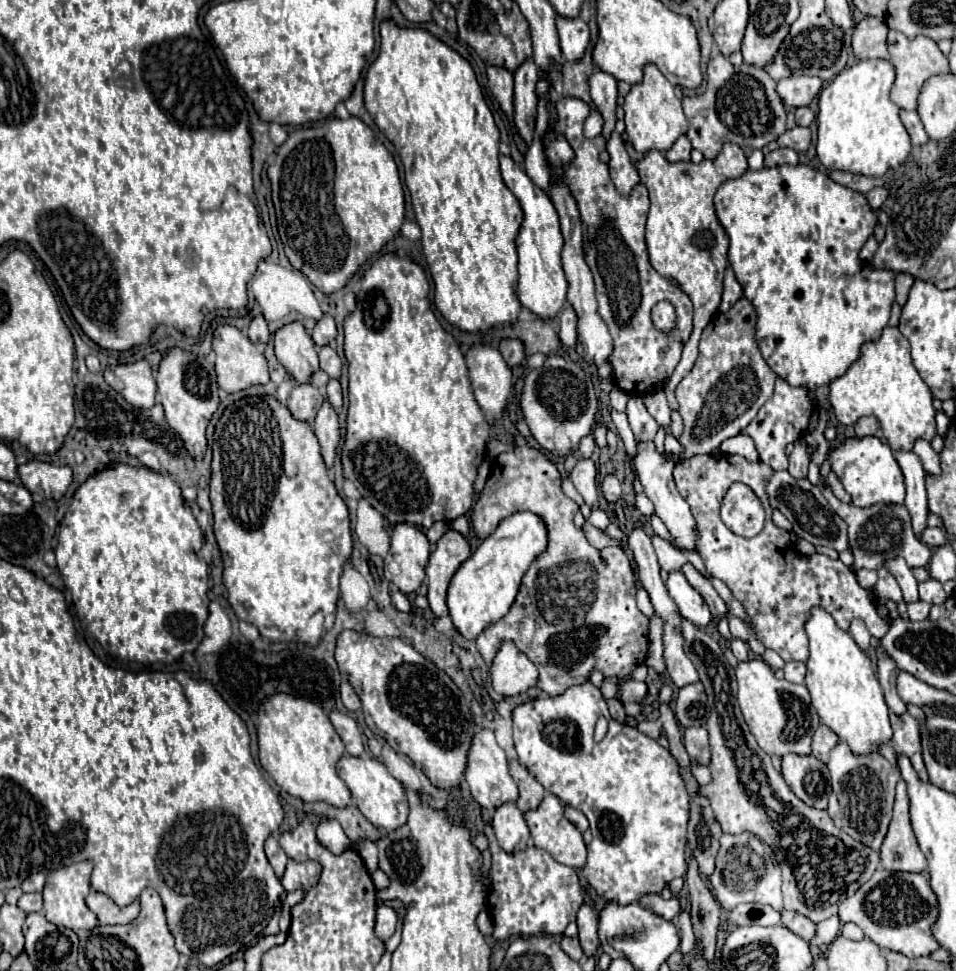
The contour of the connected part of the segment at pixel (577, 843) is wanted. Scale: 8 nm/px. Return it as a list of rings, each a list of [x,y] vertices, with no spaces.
[[[547,794],[537,810],[525,814],[525,822],[537,848],[543,848],[565,866],[583,868],[587,862],[583,834],[569,824],[569,820],[561,824],[563,818],[563,804],[553,794]]]

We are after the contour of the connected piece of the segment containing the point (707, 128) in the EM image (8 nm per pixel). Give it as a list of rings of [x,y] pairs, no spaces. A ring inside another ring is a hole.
[[[725,56],[711,58],[707,66],[707,90],[701,96],[683,98],[683,110],[691,124],[687,138],[695,150],[699,150],[707,160],[715,160],[725,142],[739,144],[745,154],[749,150],[763,148],[765,144],[777,140],[785,128],[785,108],[775,92],[775,80],[767,76],[765,70],[751,64],[741,64],[735,68]]]

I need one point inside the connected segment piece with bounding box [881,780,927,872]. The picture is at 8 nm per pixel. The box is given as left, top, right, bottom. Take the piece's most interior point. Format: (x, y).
(900, 852)

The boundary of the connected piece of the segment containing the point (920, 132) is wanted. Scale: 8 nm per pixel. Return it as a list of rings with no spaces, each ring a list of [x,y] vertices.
[[[901,110],[901,120],[903,120],[903,124],[905,124],[905,128],[907,128],[909,136],[911,136],[913,146],[921,146],[921,144],[925,144],[925,142],[929,140],[929,138],[927,138],[927,134],[925,134],[923,122],[921,122],[921,118],[919,118],[919,114],[917,114],[917,112]]]

